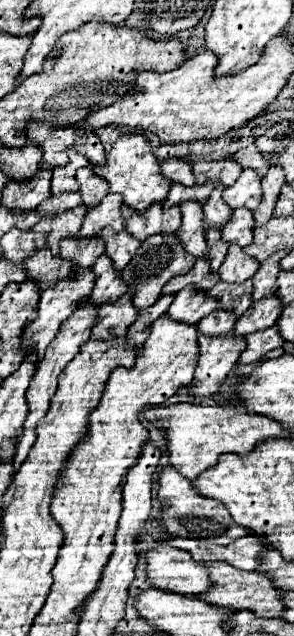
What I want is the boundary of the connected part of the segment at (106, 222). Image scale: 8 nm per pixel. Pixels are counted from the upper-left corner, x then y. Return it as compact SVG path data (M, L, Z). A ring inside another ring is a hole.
M108 194L96 208L88 210L84 216L84 224L78 232L78 238L90 238L102 232L106 226L112 230L122 230L124 228L124 218L120 214L122 198L118 194Z

